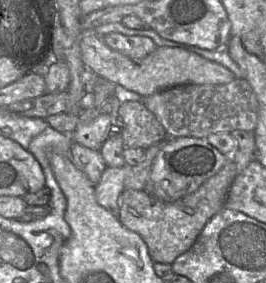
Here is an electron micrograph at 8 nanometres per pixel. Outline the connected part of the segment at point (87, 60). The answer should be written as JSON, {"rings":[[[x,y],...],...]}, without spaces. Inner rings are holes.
{"rings":[[[95,29],[82,30],[80,36],[80,50],[83,63],[89,67],[96,75],[109,80],[112,83],[119,84],[124,88],[134,91],[141,96],[149,96],[167,88],[178,85],[197,84],[197,85],[222,85],[232,82],[235,75],[226,67],[216,62],[210,61],[202,56],[180,48],[156,47],[156,49],[140,60],[134,60],[111,49],[103,41],[104,36],[99,36]]]}

